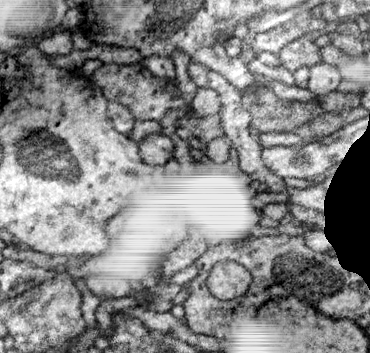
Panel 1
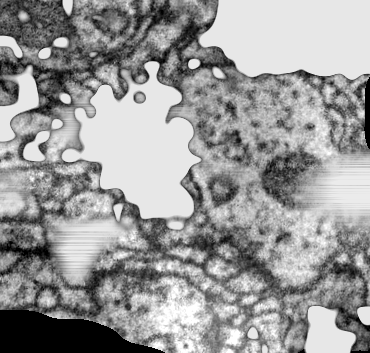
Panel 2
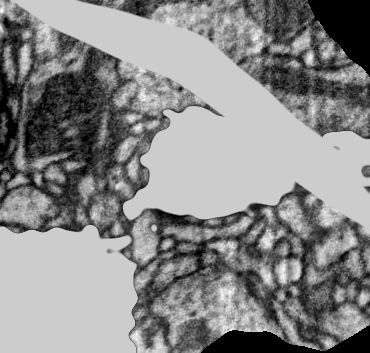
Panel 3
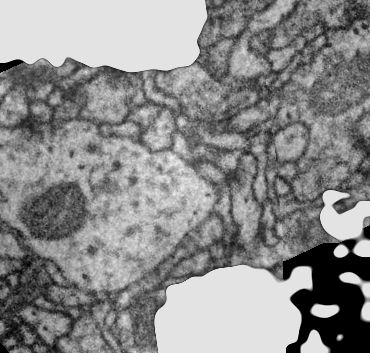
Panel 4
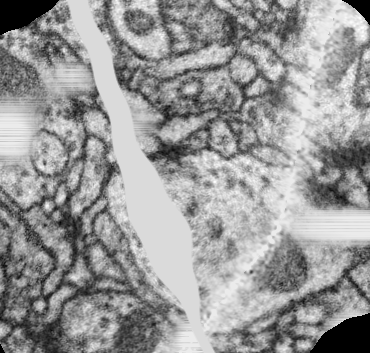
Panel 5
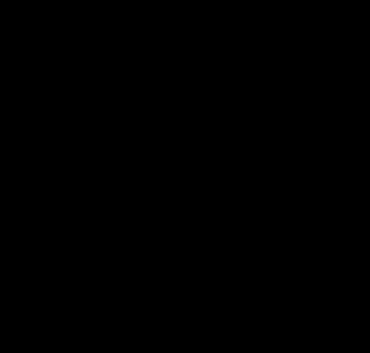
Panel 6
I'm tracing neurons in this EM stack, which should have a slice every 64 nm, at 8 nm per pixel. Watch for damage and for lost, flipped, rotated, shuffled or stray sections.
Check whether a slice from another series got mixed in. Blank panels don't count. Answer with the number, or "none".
3

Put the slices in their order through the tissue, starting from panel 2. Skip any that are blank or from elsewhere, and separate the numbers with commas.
2, 4, 5, 1

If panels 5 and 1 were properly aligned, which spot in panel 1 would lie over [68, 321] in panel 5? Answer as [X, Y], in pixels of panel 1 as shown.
[69, 332]

